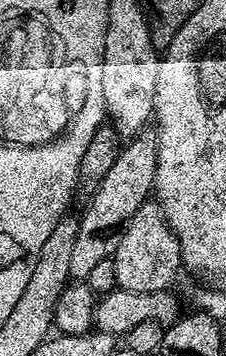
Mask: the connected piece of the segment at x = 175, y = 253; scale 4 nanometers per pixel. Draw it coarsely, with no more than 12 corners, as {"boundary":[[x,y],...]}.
{"boundary":[[159,204],[126,221],[112,257],[125,292],[163,292],[181,269]]}

